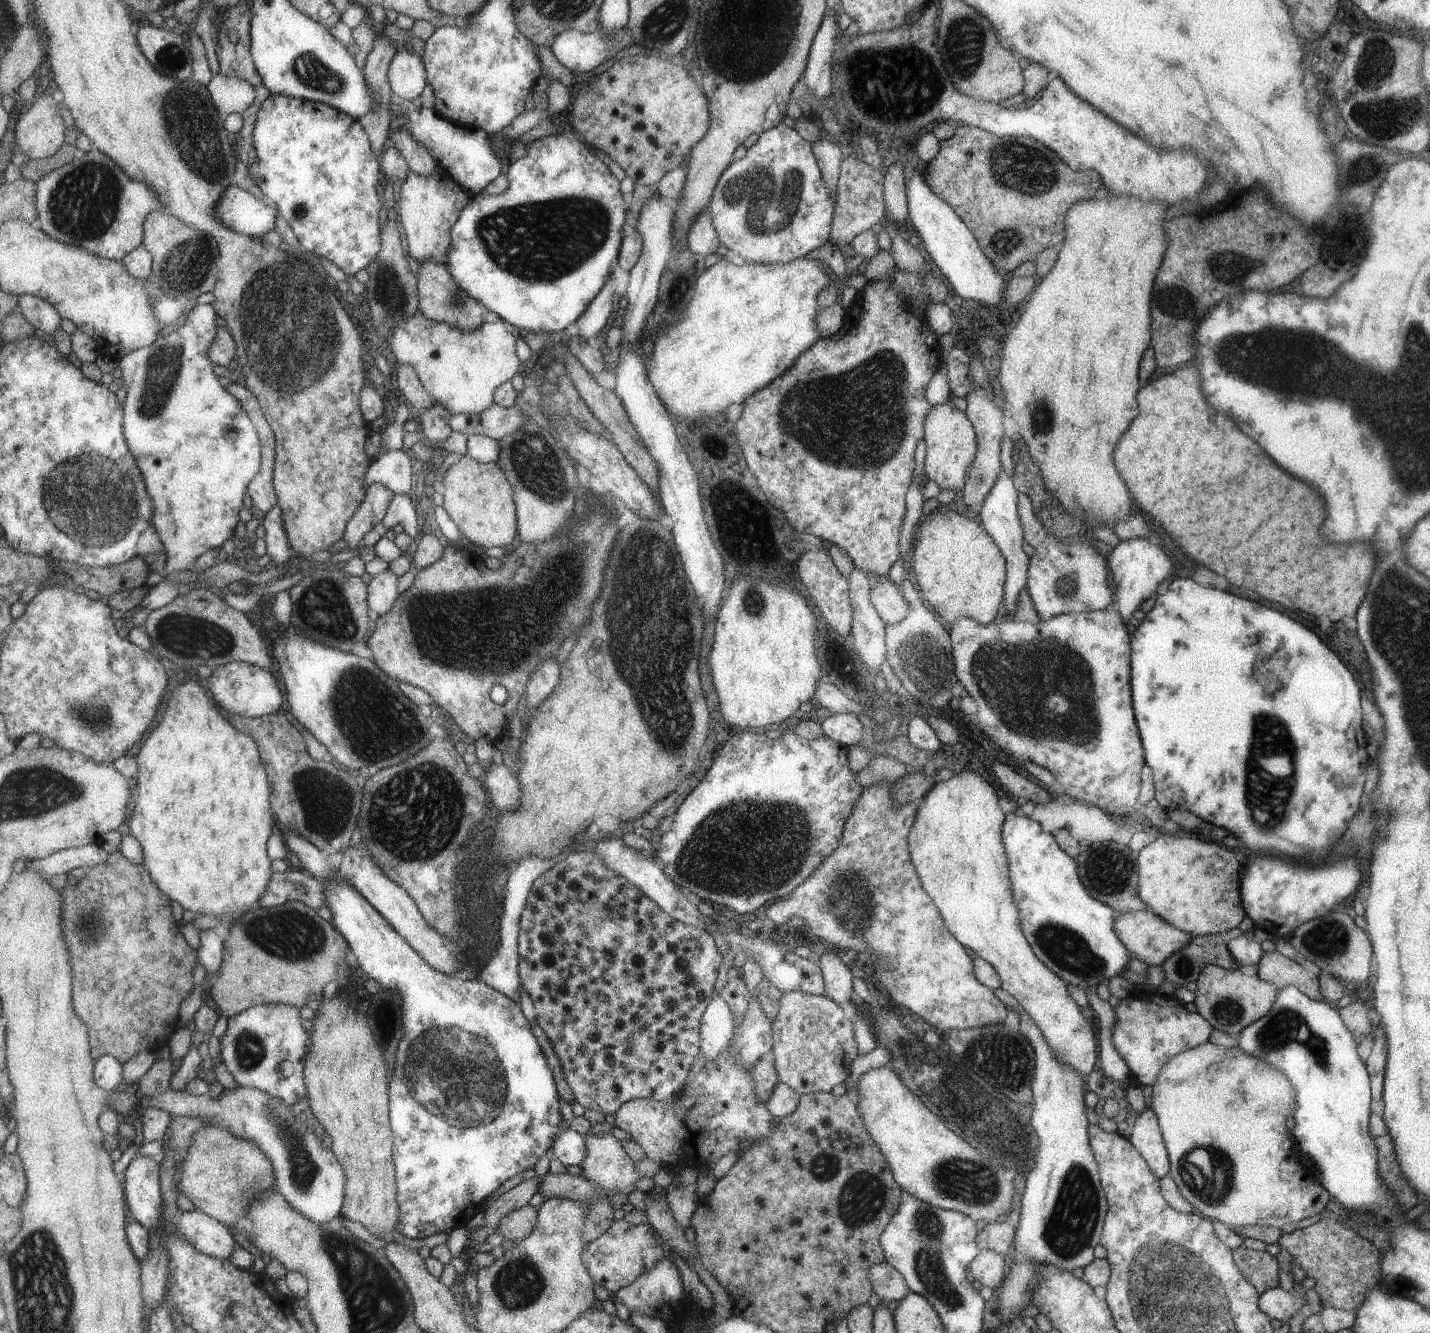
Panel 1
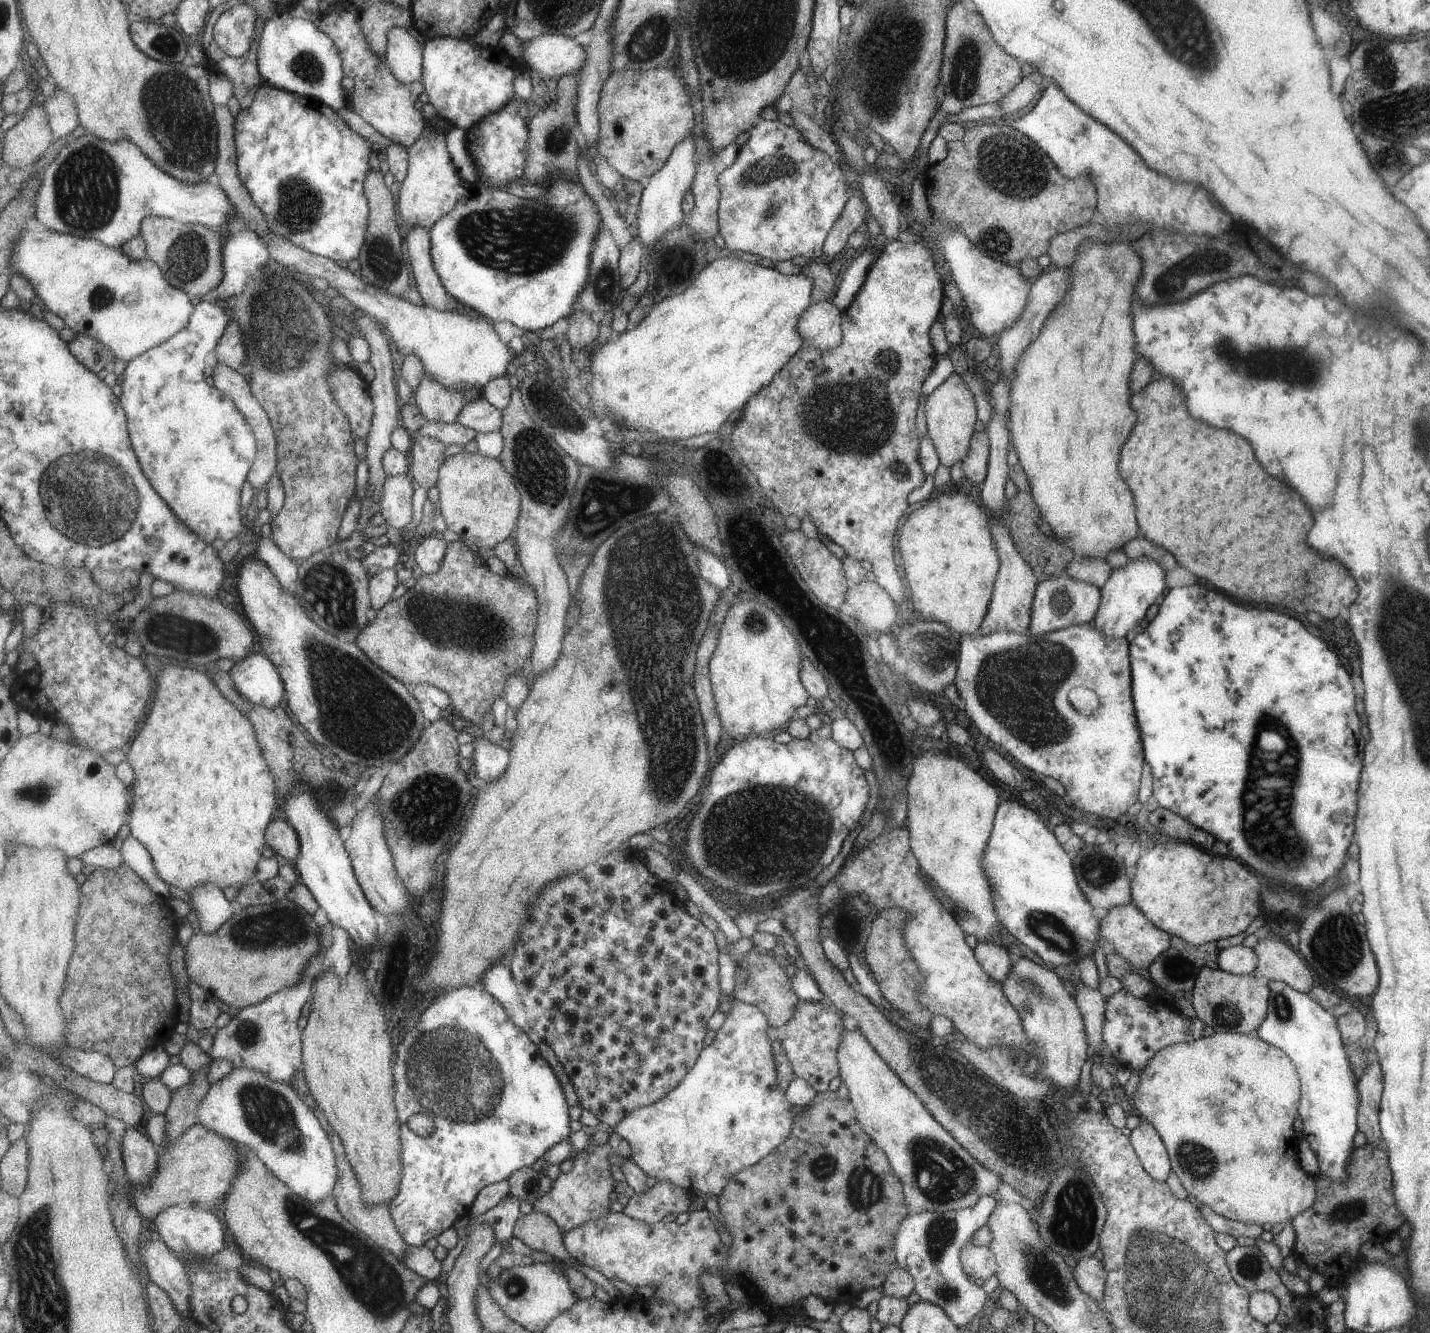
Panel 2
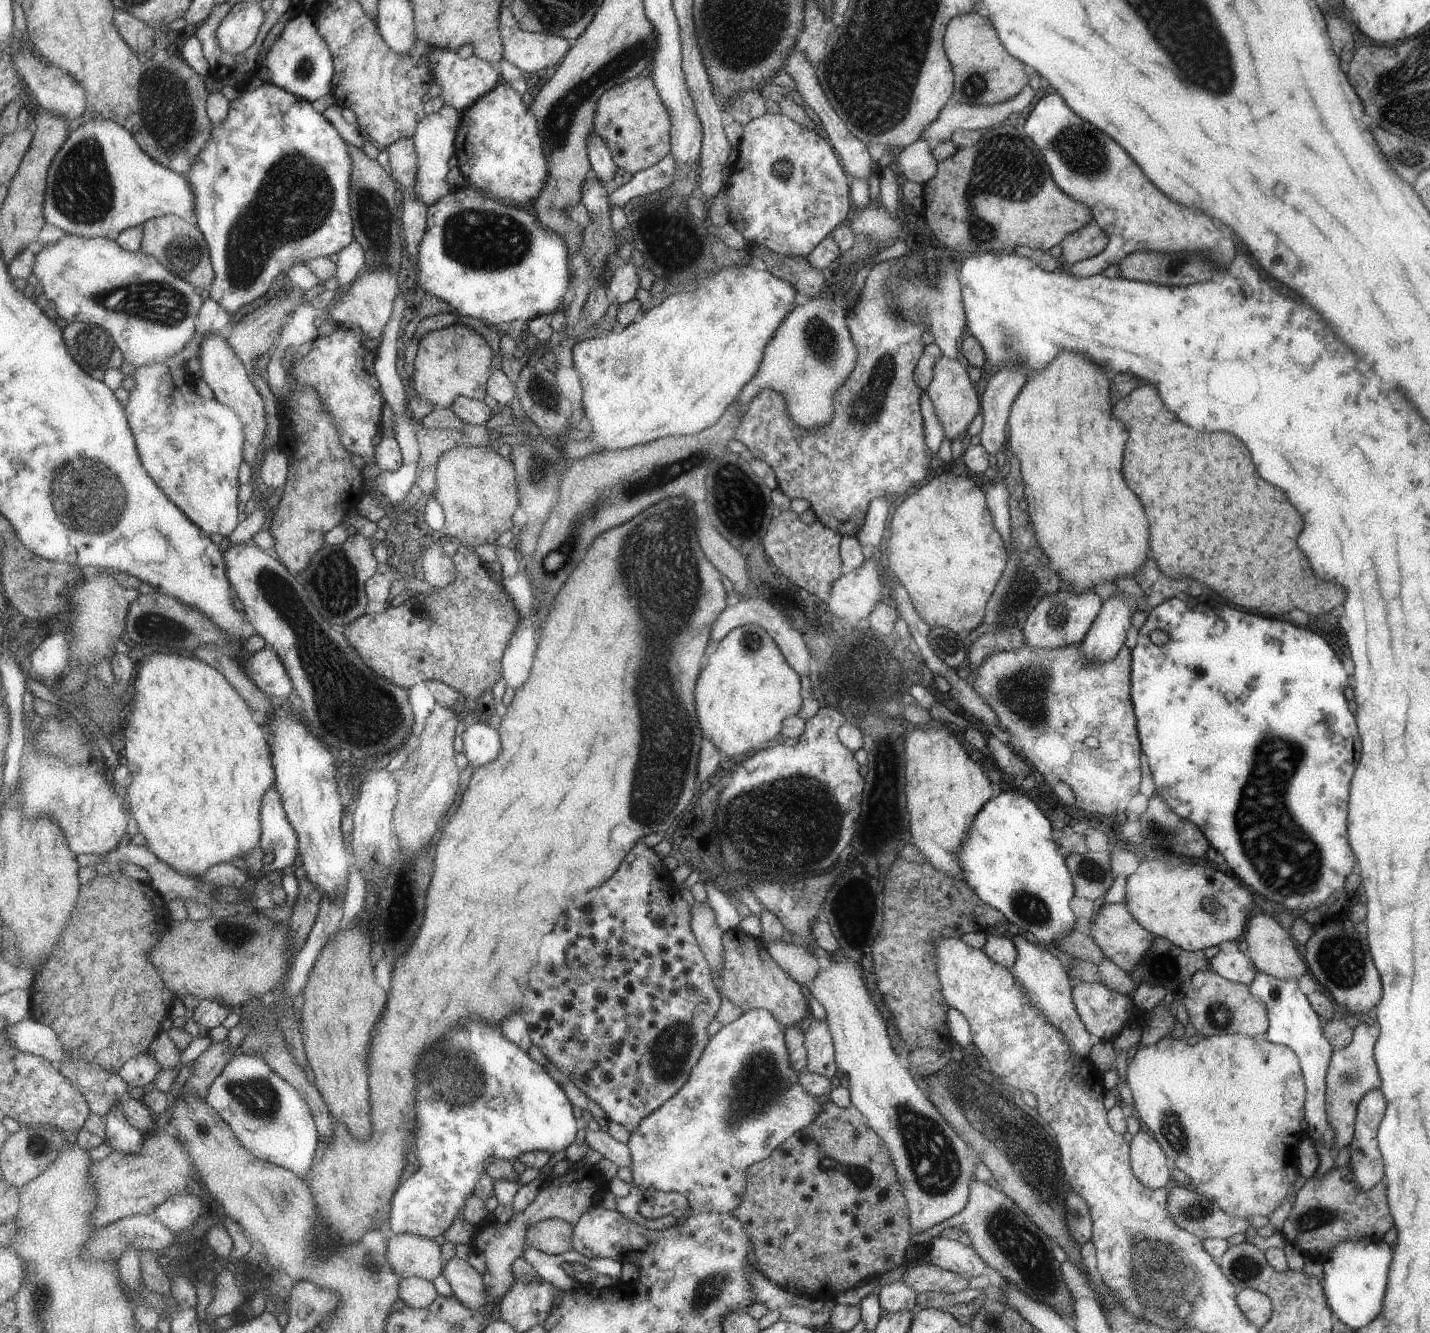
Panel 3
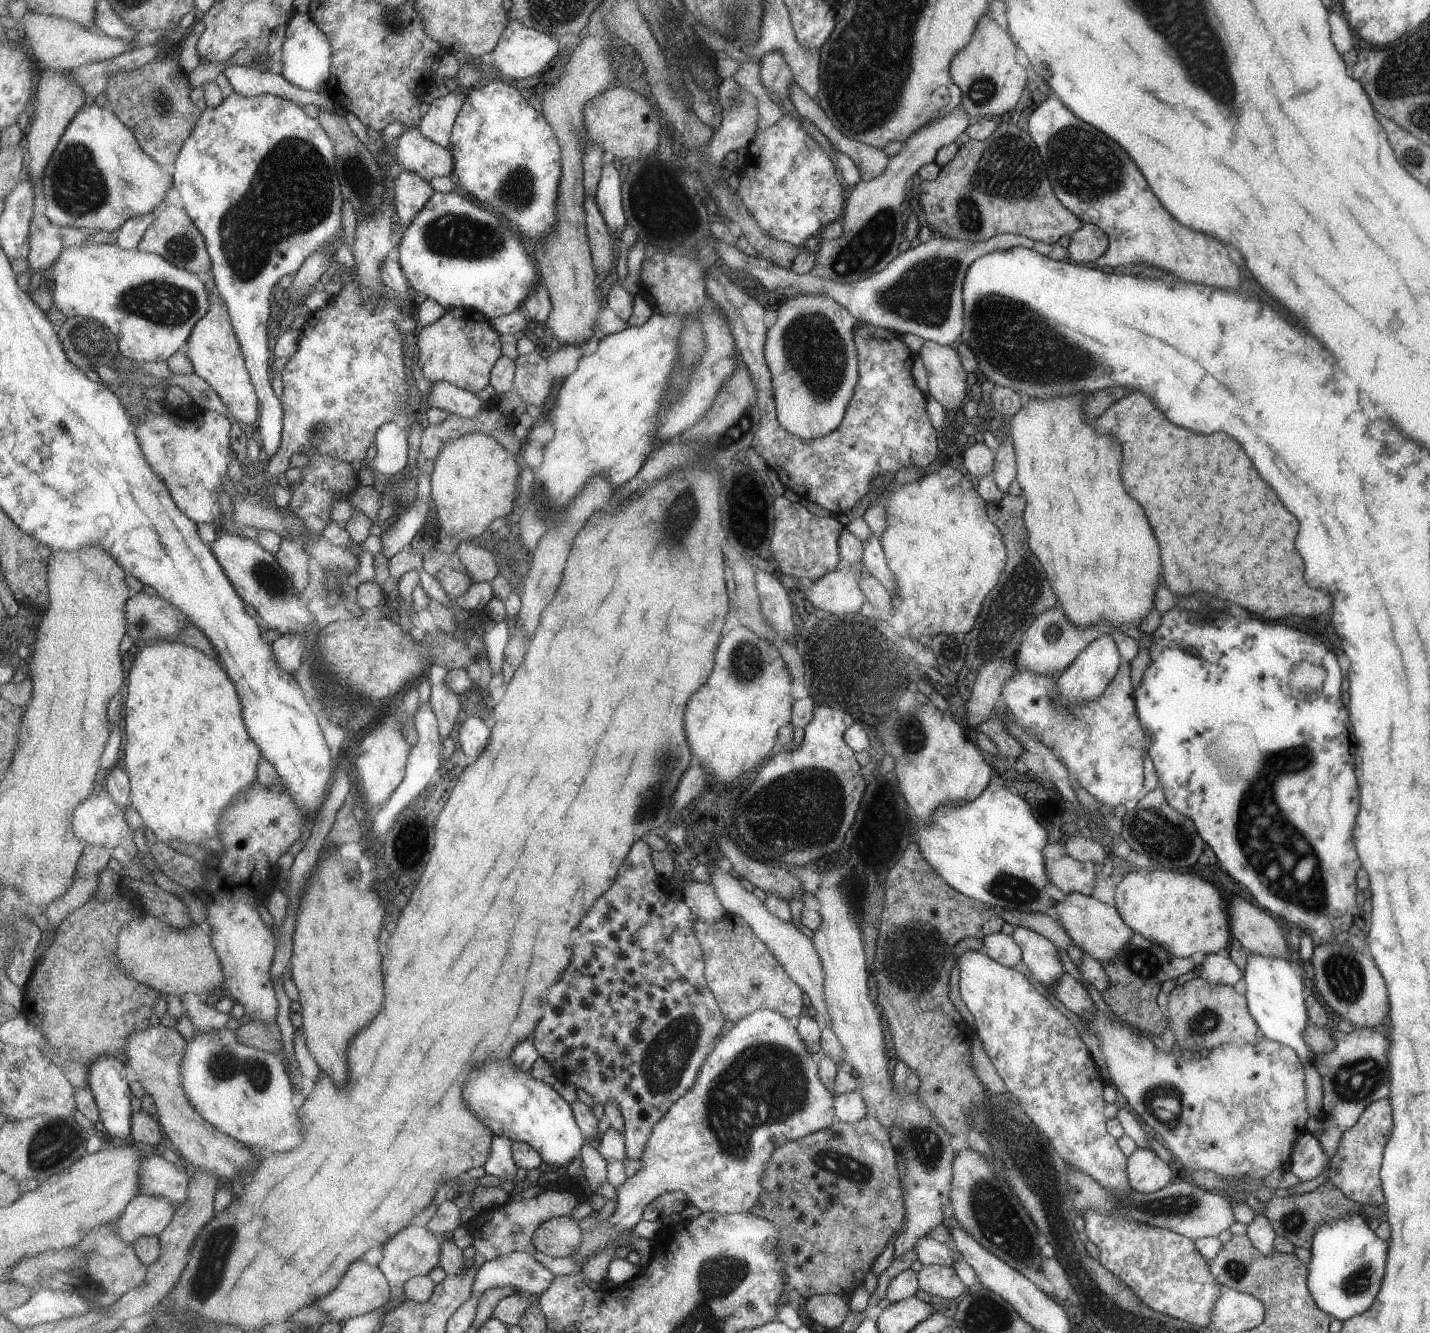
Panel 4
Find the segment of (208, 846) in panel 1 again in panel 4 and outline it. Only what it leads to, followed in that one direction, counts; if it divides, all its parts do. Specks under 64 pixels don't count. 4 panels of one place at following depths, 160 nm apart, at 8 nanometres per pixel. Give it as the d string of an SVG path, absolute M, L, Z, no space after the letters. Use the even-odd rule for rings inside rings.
M164 640L158 641L152 646L146 646L139 652L133 661L131 670L129 671L129 696L127 696L127 718L125 718L124 734L127 730L127 742L124 748L124 768L130 774L132 793L130 794L131 806L137 810L143 820L143 824L150 828L157 839L165 842L167 840L184 841L187 844L196 844L209 840L209 838L217 837L219 834L219 825L222 812L228 807L228 804L244 790L252 787L252 784L258 780L258 766L262 761L262 752L260 746L253 740L247 728L244 719L243 708L238 694L236 685L229 678L227 671L222 664L213 657L210 657L201 649L195 648L193 645L183 643L181 640Z

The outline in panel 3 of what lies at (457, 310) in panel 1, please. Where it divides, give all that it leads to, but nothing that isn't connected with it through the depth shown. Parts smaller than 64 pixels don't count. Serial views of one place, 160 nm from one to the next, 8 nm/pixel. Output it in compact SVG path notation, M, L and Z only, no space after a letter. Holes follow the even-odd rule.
M414 188L403 191L403 206L401 208L403 236L413 266L418 266L420 242L428 227L428 207L415 194Z

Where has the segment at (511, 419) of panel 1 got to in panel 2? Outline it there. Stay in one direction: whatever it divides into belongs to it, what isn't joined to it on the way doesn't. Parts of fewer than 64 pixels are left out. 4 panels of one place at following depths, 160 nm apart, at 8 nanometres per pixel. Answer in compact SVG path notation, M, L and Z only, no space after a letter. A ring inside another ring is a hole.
M485 396L468 402L461 410L458 421L478 433L488 433L502 428L504 412Z

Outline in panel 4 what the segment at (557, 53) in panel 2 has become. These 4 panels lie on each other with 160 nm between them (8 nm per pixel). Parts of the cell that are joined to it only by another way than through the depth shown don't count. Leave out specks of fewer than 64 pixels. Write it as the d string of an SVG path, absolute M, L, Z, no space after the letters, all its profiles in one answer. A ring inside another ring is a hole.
M510 21L509 26L501 35L498 45L493 52L493 71L501 72L509 78L521 80L527 76L539 74L559 52L559 42L546 32L525 26L519 21Z

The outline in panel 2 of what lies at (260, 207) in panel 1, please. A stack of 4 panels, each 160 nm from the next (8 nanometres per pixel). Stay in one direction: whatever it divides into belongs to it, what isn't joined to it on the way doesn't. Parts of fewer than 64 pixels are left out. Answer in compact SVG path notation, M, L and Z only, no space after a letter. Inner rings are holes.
M89 132L62 146L56 158L41 174L41 186L36 196L36 218L45 228L97 239L107 246L120 249L141 232L142 222L147 217L171 217L188 225L208 226L216 230L228 225L229 218L235 213L237 210L223 187L205 181L189 184L179 180L155 166L131 140L105 142Z

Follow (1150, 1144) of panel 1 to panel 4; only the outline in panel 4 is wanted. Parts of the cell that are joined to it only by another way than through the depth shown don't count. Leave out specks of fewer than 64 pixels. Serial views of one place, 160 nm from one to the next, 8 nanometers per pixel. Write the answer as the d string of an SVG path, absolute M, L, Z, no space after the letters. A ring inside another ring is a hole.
M1136 1148L1127 1157L1128 1185L1138 1193L1152 1193L1171 1182L1171 1170L1153 1151Z

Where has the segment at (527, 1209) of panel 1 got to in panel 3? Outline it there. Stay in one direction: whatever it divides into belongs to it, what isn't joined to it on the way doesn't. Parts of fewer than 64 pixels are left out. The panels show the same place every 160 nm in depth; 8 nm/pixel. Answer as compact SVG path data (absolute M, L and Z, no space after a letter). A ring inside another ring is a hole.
M547 1219L529 1227L527 1244L547 1254L563 1254L574 1248L574 1230L569 1221Z

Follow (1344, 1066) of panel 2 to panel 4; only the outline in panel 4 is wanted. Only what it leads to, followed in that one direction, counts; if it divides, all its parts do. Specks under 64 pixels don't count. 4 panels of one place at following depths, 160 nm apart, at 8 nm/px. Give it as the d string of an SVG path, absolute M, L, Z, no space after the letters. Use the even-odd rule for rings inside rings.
M1247 954L1246 964L1242 972L1242 987L1245 988L1245 998L1248 1000L1248 1011L1252 1013L1253 1020L1260 1025L1261 1032L1265 1038L1280 1042L1292 1048L1301 1061L1313 1062L1312 1049L1305 1044L1303 1030L1308 1026L1308 1016L1305 1016L1305 1006L1303 1006L1303 982L1297 974L1291 972L1289 962L1281 957L1268 957L1261 955Z

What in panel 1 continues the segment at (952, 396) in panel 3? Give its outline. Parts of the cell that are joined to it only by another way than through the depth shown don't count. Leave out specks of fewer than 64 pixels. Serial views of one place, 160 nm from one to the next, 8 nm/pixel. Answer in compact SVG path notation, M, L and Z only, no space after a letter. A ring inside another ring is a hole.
M951 401L932 406L924 418L924 474L926 480L933 480L941 489L962 490L965 473L976 455L975 429L971 428L968 416Z

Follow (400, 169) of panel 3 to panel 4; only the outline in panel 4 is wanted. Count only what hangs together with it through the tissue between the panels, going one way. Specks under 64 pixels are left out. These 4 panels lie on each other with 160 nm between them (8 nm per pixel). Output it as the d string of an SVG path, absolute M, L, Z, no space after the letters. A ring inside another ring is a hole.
M418 124L403 131L397 142L395 156L397 170L419 173L428 181L449 176L456 165L452 150L425 136Z

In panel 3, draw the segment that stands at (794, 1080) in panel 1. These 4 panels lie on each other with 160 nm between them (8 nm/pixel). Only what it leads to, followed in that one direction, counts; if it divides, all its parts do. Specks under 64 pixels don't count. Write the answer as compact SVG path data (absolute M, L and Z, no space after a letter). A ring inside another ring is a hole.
M825 1020L814 1021L805 1030L804 1047L807 1057L804 1070L830 1079L838 1066L834 1061L834 1046Z

